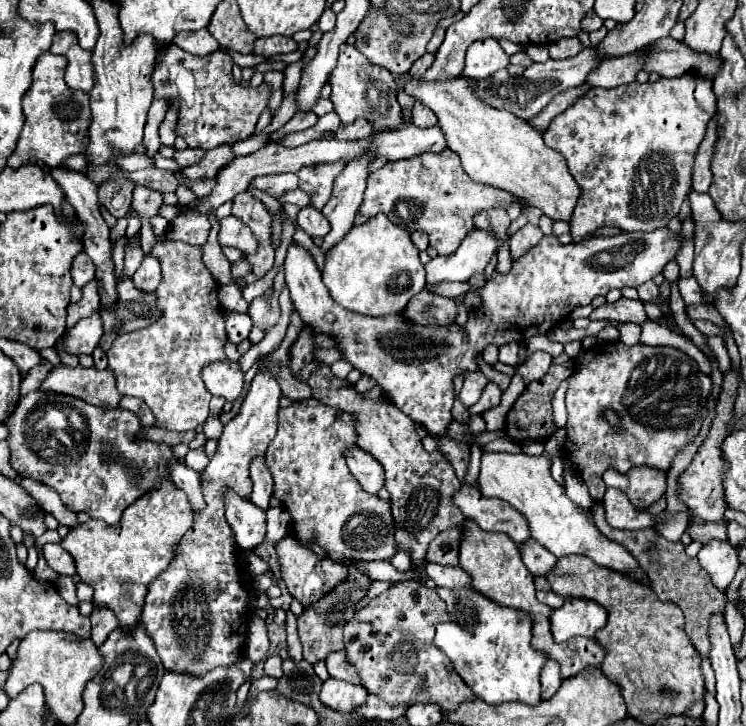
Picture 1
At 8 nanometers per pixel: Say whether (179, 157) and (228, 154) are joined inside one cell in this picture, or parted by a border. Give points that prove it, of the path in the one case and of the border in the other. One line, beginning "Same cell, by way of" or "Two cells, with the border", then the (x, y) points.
Two cells, with the border (182, 169), (200, 163), (200, 160), (202, 160), (202, 158), (204, 157), (205, 151)

